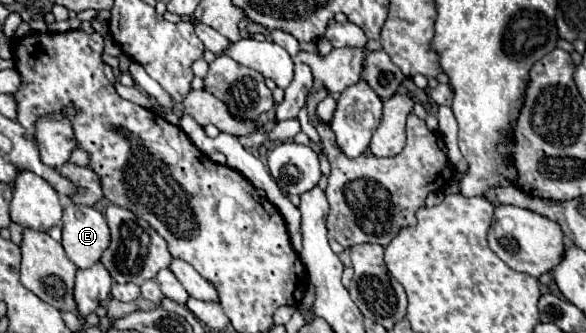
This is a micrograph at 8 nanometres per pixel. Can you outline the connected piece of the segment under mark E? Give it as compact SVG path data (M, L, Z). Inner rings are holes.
M67 204L63 212L63 248L77 268L91 268L109 248L105 216L93 206Z

